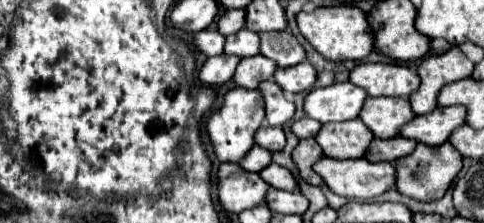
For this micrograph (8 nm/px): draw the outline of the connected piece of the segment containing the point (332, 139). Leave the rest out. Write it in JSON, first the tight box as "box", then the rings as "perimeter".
{"box":[316,119,374,159],"perimeter":[[[352,119],[346,123],[326,123],[316,135],[318,145],[326,157],[332,159],[358,159],[364,157],[374,135],[362,121]]]}

